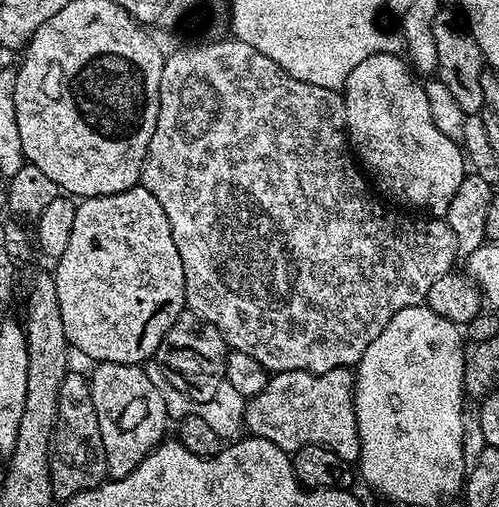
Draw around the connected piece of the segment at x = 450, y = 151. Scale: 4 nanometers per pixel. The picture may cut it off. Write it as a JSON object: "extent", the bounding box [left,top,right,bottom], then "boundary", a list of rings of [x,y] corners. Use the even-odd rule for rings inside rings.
{"extent":[342,51,466,219],"boundary":[[[389,51],[387,53],[379,53],[378,55],[370,55],[370,59],[362,59],[362,63],[358,63],[358,67],[354,67],[354,71],[350,71],[350,75],[346,79],[342,90],[344,123],[348,140],[355,156],[358,158],[359,164],[367,170],[375,184],[377,181],[394,200],[405,201],[406,204],[413,205],[416,209],[421,209],[424,212],[421,214],[431,215],[433,218],[440,219],[447,214],[450,207],[450,199],[454,199],[454,191],[458,191],[458,183],[462,183],[462,179],[466,176],[466,154],[457,141],[447,138],[438,127],[438,123],[434,123],[434,115],[430,115],[430,99],[426,99],[426,91],[424,90],[425,82],[413,72],[409,62],[403,56],[400,56],[401,58],[395,57],[394,54],[395,52]]]}

